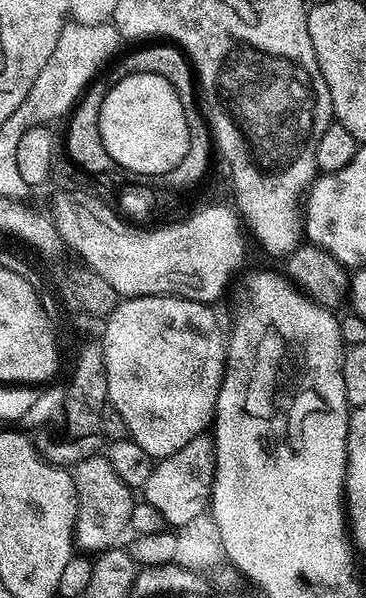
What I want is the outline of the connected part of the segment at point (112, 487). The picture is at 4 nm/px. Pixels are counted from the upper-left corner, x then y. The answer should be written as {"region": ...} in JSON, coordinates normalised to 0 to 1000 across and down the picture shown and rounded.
{"region":[[[238,759],[197,783],[213,828],[213,878],[202,883],[210,915],[235,926],[265,926],[314,915],[366,863],[369,818],[352,816],[317,793],[287,759]]]}

